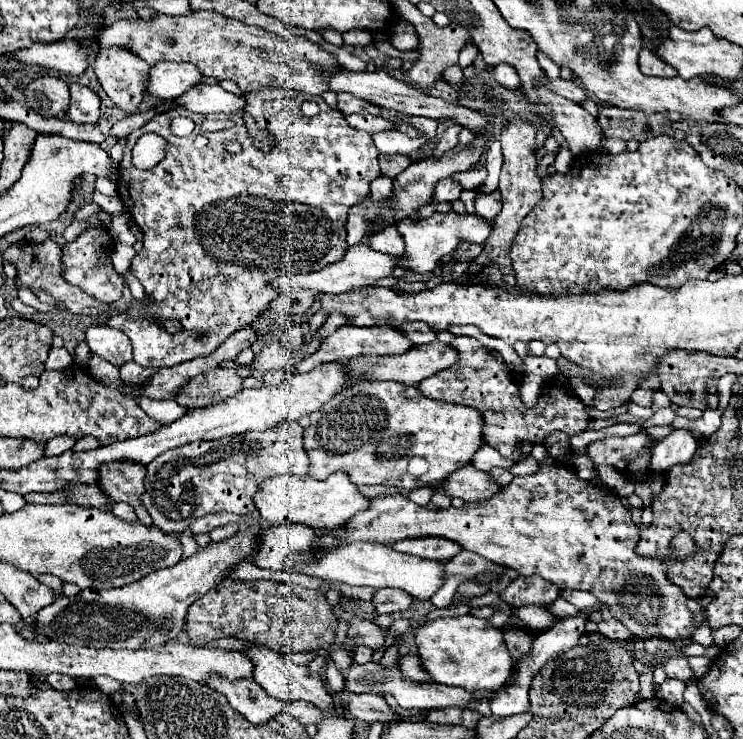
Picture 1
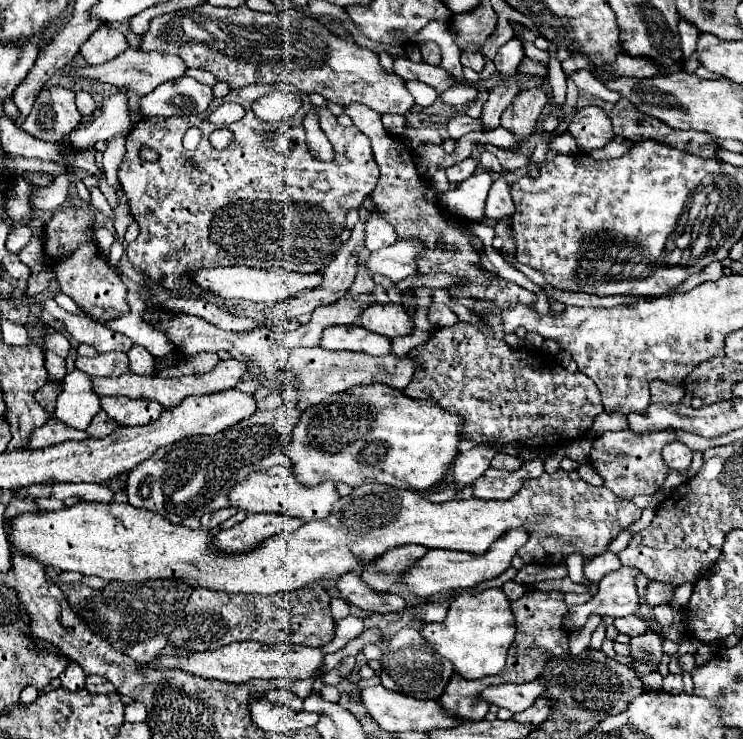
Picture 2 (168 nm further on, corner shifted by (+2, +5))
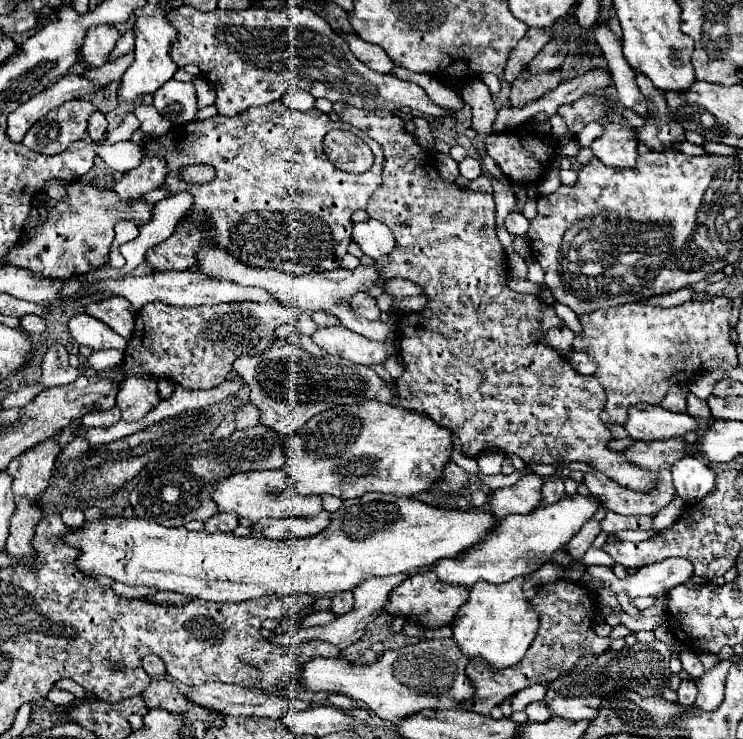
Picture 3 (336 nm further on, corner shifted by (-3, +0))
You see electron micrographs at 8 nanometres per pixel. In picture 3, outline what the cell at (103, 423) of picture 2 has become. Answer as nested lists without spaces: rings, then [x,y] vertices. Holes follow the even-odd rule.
[[[113,407],[113,409],[109,409],[109,411],[91,411],[91,413],[87,413],[83,419],[81,419],[81,423],[85,425],[85,427],[109,427],[109,425],[113,425],[113,423],[117,423],[121,419],[121,413],[119,413],[119,409],[117,407]]]

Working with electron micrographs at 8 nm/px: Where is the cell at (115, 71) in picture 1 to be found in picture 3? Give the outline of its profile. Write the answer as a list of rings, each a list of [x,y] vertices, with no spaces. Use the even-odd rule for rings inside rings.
[[[109,25],[91,27],[91,31],[85,37],[85,43],[81,47],[83,61],[93,69],[107,63],[111,51],[115,49],[115,43],[119,39],[119,31]]]

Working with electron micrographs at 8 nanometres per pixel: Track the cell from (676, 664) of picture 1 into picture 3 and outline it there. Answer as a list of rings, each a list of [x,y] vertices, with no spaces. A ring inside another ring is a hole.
[[[683,649],[679,659],[681,659],[681,663],[683,663],[683,669],[685,669],[693,679],[699,679],[699,677],[705,673],[705,667],[703,667],[703,663],[697,659],[695,651]]]

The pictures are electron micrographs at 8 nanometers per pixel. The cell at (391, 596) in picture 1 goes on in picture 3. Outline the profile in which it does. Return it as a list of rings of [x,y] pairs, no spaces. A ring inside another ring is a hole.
[[[343,591],[343,593],[339,593],[339,595],[333,597],[333,613],[335,615],[345,615],[345,613],[351,611],[353,603],[355,603],[353,591]]]

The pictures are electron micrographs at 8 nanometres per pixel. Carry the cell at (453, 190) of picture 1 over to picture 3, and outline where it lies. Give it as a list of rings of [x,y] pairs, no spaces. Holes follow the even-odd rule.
[[[465,157],[461,163],[459,163],[459,173],[463,177],[467,177],[469,181],[477,179],[483,171],[481,171],[481,161],[479,159],[473,159],[473,157]]]

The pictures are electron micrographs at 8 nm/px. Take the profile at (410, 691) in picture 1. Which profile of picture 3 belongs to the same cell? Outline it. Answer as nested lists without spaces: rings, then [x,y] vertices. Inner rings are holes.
[[[537,701],[537,703],[529,703],[527,707],[525,707],[525,713],[527,713],[527,717],[529,717],[529,721],[549,721],[551,719],[551,715],[549,715],[549,711],[547,711],[547,705],[543,703],[543,701]]]

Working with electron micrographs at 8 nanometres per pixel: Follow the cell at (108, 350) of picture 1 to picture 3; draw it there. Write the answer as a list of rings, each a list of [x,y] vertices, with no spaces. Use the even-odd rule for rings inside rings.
[[[75,315],[69,321],[69,331],[71,337],[85,347],[91,347],[93,351],[101,351],[101,349],[117,349],[117,351],[125,351],[127,341],[125,337],[117,335],[113,329],[109,329],[107,325],[103,325],[99,319],[91,317],[91,315]]]

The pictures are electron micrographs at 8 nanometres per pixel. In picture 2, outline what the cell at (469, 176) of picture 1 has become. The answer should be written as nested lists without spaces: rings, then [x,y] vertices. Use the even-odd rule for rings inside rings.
[[[484,152],[482,158],[480,158],[480,164],[482,164],[486,170],[490,170],[490,172],[502,172],[502,166],[500,166],[500,162],[498,162],[498,158],[496,158],[494,154]]]

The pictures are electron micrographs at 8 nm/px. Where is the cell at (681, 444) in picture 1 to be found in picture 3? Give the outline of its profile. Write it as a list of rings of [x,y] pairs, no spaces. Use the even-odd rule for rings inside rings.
[[[693,455],[677,459],[671,467],[677,495],[687,503],[701,501],[715,487],[715,473]]]

